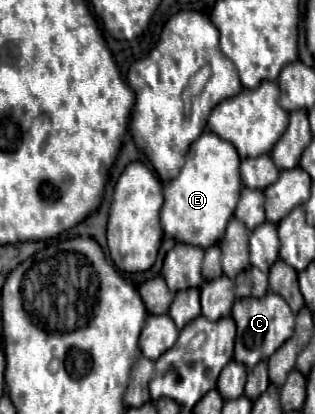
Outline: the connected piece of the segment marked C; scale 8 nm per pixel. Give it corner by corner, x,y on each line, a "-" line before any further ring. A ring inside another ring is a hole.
268,292
264,298
248,296
248,298
236,300
234,308
232,308
232,318
234,318
236,326
238,326
234,360
242,362
248,368
252,368
260,361
268,360
286,342
286,338
292,336
296,316
292,314
286,300
282,300
280,296

